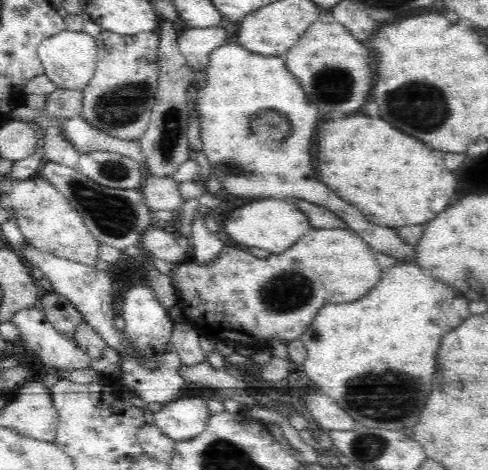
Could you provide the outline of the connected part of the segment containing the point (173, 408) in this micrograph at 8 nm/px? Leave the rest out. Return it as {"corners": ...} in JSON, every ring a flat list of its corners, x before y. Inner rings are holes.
{"corners":[[176,398,153,413,153,422,176,443,199,436,207,427,210,411,205,398]]}

